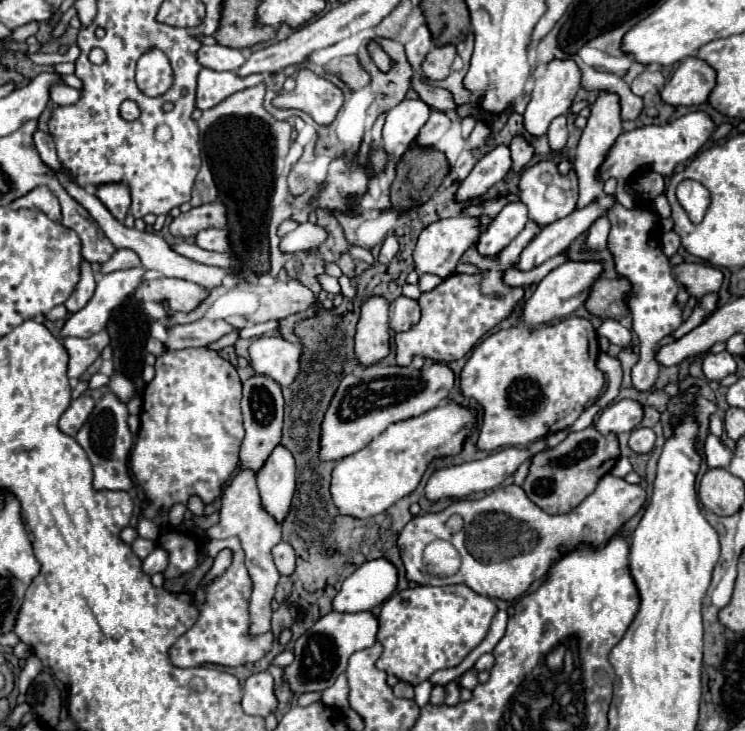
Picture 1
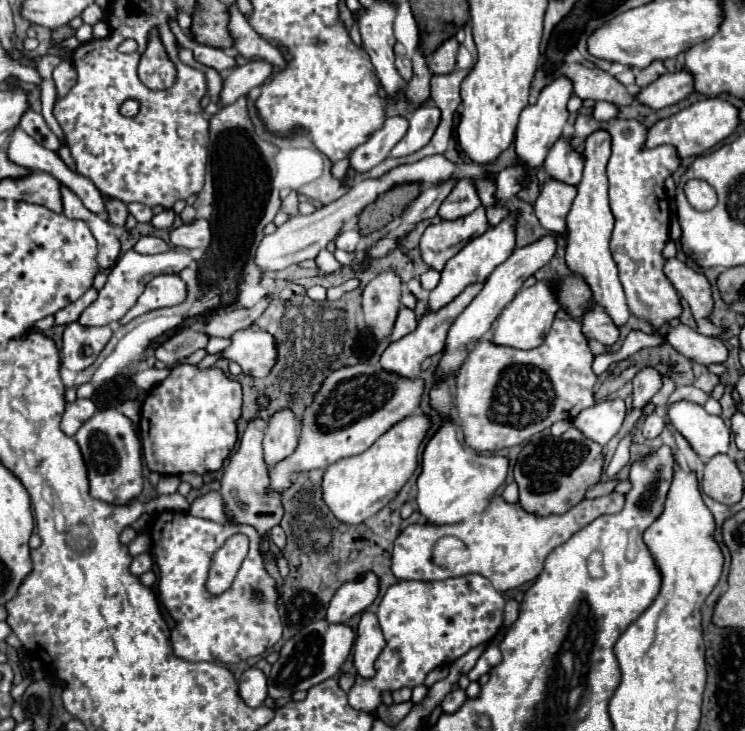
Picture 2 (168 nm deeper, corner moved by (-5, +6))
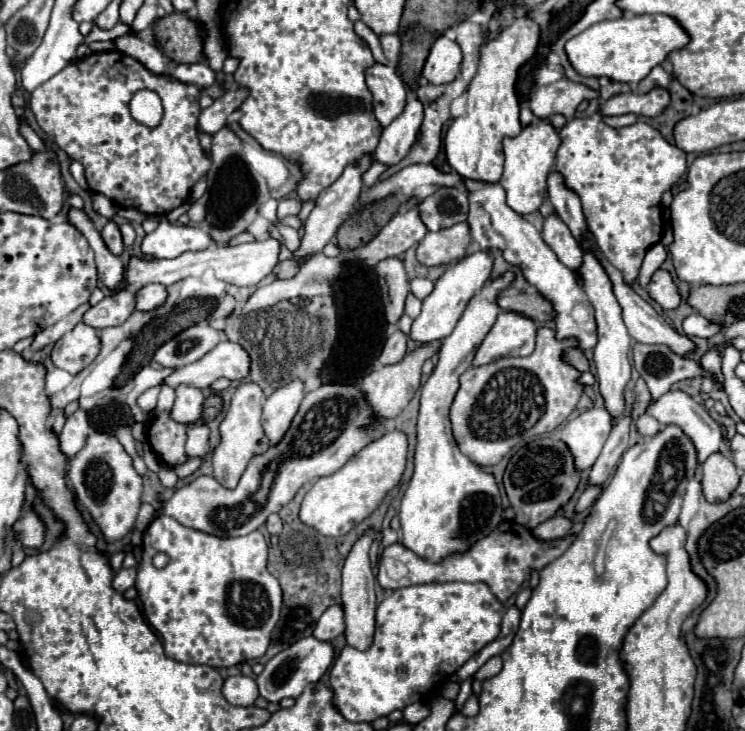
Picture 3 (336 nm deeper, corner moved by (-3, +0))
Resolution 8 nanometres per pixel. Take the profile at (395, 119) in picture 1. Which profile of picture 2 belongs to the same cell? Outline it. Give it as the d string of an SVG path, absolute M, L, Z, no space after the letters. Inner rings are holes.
M402 115L390 117L386 119L384 127L378 129L366 143L358 145L352 155L350 155L350 169L356 175L362 175L366 171L370 171L372 167L376 167L378 163L382 163L392 147L406 135L408 129L408 119Z

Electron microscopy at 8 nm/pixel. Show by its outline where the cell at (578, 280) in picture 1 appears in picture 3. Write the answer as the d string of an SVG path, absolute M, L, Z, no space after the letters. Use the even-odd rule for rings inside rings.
M500 311L494 327L480 343L474 365L486 365L500 357L526 357L536 347L538 327L516 311Z

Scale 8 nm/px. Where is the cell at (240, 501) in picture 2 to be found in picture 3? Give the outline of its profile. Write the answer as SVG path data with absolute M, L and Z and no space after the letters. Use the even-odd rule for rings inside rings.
M242 383L230 401L230 407L226 409L224 421L220 423L220 445L214 449L212 467L216 481L228 489L234 489L238 485L250 459L262 455L270 447L262 429L262 405L264 405L262 389L256 387L256 383Z

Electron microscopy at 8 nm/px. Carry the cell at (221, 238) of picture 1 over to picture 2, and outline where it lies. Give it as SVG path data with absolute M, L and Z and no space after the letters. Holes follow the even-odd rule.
M206 219L180 225L170 231L170 245L186 249L206 249L210 243L210 227Z

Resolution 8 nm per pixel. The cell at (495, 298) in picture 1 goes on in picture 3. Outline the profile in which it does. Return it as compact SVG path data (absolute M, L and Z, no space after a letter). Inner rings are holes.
M440 341L418 345L414 351L406 353L402 361L398 361L394 365L380 365L380 367L376 367L374 371L370 371L362 379L362 391L364 391L366 399L368 399L368 403L372 405L376 417L394 419L410 403L410 399L414 397L416 389L420 387L420 369L422 369L422 363L426 359L430 359L432 355L436 355L438 347L440 347Z

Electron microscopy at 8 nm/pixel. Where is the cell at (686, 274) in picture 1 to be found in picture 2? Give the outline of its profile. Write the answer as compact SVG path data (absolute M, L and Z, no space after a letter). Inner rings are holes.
M668 259L664 265L664 273L676 293L690 305L694 319L698 321L698 333L717 338L726 329L710 323L710 311L713 310L712 290L708 279L694 269L686 267L678 259Z

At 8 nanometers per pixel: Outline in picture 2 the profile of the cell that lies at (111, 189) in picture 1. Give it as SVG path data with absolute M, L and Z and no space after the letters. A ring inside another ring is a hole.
M108 199L108 201L106 201L106 213L108 213L108 221L110 221L112 225L124 227L126 217L128 217L126 203L122 203L122 201L118 201L118 199Z

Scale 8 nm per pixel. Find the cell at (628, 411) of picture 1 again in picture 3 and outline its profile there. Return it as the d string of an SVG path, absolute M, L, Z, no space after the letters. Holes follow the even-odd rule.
M592 407L570 419L560 431L562 441L576 457L576 469L584 471L598 459L612 431L612 415L604 407Z

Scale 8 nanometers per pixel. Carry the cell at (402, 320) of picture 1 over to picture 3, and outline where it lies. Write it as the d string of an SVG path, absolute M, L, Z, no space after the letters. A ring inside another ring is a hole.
M394 331L394 333L386 339L384 349L382 349L378 361L380 361L382 365L398 363L398 361L404 357L404 353L406 353L406 343L408 343L408 335L402 333L402 331Z

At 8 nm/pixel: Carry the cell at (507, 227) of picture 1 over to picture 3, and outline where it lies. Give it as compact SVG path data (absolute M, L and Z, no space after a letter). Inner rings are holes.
M476 251L472 255L466 255L462 261L452 263L444 275L436 281L434 291L424 299L422 303L422 313L414 319L412 329L410 329L410 337L418 343L430 343L436 339L444 339L452 333L452 329L456 327L460 315L464 313L468 301L474 297L476 291L482 289L482 285L490 279L494 267L494 257L488 251Z

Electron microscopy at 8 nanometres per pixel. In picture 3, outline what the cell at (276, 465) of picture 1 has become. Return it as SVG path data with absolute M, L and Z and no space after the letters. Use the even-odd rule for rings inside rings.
M292 381L286 387L276 389L264 403L264 413L262 413L262 423L264 423L264 433L270 441L270 447L278 445L286 431L290 429L290 423L300 407L300 401L304 397L304 385L302 381Z

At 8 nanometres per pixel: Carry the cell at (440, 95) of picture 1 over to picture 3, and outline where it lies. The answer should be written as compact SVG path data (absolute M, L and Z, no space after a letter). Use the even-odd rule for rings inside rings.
M382 35L380 41L382 41L382 49L384 49L384 55L386 55L388 63L398 67L398 61L400 61L400 37L398 35Z

